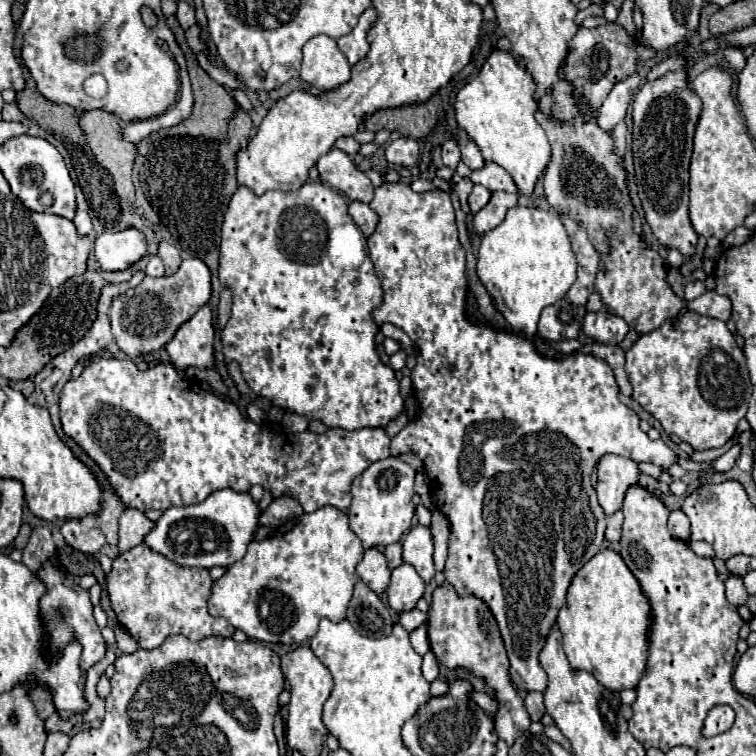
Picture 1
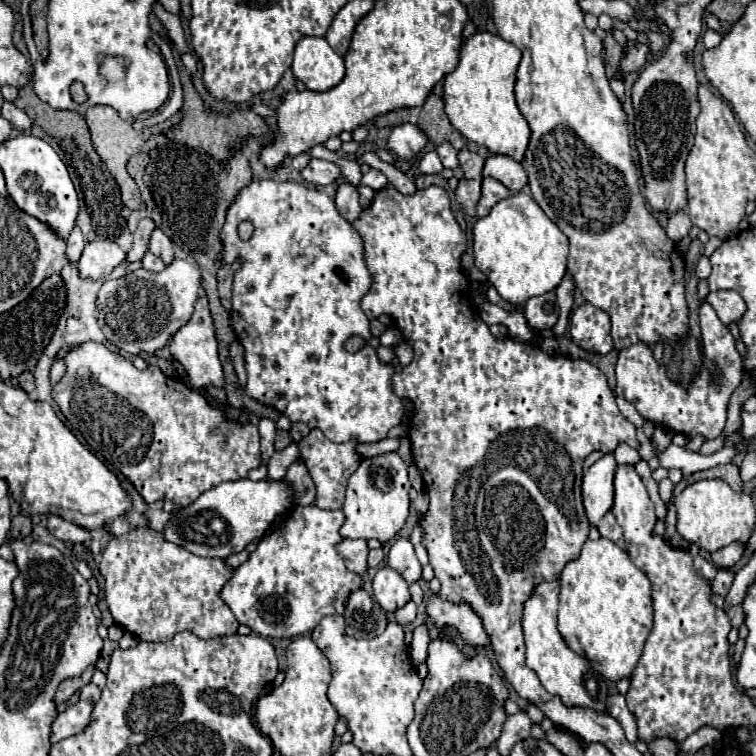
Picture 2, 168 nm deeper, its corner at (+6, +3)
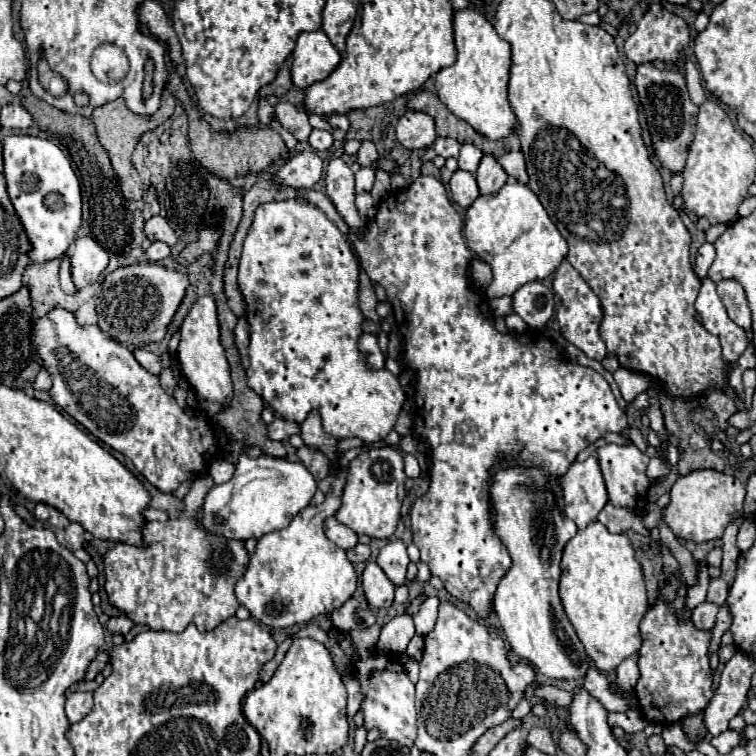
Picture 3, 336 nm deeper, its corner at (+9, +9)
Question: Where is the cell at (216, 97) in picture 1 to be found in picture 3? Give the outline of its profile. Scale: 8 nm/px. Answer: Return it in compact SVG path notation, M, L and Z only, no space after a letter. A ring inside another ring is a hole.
M170 63L170 81L166 83L166 89L182 103L186 115L188 115L188 137L190 137L190 147L194 151L194 157L214 175L224 177L224 179L232 179L236 175L248 175L248 173L258 173L258 171L266 171L270 167L270 163L274 165L278 159L284 159L288 155L288 149L282 141L282 137L272 129L272 127L238 127L232 133L218 133L214 131L200 115L200 111L196 109L196 105L192 103L180 75L176 73L176 67Z

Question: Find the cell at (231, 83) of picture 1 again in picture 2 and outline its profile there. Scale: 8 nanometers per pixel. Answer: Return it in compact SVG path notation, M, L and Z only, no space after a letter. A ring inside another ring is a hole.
M155 3L155 5L153 5L153 13L155 13L155 17L161 21L161 25L165 27L165 31L167 31L169 39L173 41L173 45L175 45L181 53L187 53L189 47L187 47L187 41L185 41L185 33L183 33L179 15L173 15L173 13L165 11L161 3Z

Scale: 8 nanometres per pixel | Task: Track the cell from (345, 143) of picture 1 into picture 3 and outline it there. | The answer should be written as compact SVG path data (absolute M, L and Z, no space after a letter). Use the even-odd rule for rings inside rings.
M312 129L308 143L310 143L310 147L314 147L316 151L326 151L326 149L330 149L330 147L332 147L334 137L332 137L332 133L328 133L328 131Z

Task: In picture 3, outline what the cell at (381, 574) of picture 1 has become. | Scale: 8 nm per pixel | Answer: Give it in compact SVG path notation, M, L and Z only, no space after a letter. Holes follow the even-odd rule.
M328 517L324 521L324 531L326 531L326 537L344 551L354 549L356 543L358 543L358 535L352 529L348 529L346 525L338 523L334 517Z

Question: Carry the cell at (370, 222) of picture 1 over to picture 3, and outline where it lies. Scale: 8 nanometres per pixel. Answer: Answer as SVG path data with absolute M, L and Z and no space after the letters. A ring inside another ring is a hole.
M332 159L326 171L326 193L332 199L334 207L342 215L342 219L352 229L362 229L364 219L360 219L356 209L356 191L354 191L354 173L342 159Z

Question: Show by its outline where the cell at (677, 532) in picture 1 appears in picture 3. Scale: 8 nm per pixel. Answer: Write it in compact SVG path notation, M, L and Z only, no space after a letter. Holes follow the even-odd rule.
M608 503L600 513L598 513L598 521L602 525L606 525L606 529L610 533L626 533L626 531L634 531L640 535L648 535L648 529L642 523L642 517L634 511L628 509L620 509L614 507L612 503Z

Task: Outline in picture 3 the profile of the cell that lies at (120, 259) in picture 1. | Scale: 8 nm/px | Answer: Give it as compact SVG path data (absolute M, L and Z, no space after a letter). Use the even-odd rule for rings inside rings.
M92 237L76 239L68 249L72 261L72 279L78 289L94 283L108 267L108 251Z

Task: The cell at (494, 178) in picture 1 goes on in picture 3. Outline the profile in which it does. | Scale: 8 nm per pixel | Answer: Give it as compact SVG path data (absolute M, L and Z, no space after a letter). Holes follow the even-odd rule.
M506 153L498 159L502 169L508 173L508 177L514 177L520 183L528 183L526 167L524 167L524 155L522 153Z

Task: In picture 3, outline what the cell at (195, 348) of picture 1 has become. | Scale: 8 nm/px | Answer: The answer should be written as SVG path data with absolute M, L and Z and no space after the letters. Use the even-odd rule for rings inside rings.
M210 295L198 297L192 309L188 311L184 323L180 325L180 345L178 345L178 361L182 367L184 377L194 387L194 391L208 401L218 401L228 405L232 397L232 381L230 381L230 365L226 361L224 349L220 345L220 331L218 331L218 317L216 305Z

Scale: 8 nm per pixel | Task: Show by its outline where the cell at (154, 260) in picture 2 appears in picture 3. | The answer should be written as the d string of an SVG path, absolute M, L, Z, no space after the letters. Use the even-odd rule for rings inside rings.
M154 241L146 251L148 261L164 261L168 255L170 255L170 247L162 241Z

